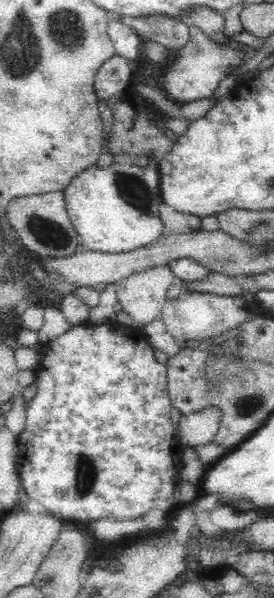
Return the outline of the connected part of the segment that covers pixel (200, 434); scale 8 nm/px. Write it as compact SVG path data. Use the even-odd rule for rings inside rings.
M207 408L203 412L182 415L176 436L189 447L209 444L218 428L218 410Z

